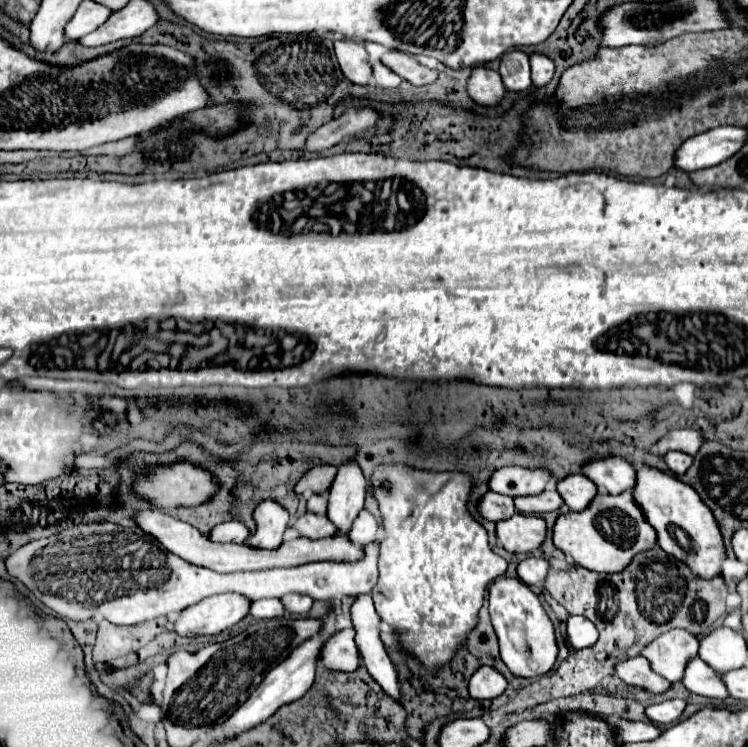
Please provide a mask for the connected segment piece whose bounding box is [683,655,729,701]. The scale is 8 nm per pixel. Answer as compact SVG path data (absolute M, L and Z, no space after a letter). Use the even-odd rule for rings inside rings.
M699 655L689 659L685 673L683 673L683 685L691 693L697 693L703 697L711 697L719 701L729 699L727 689L723 687L723 681L719 679L719 675Z

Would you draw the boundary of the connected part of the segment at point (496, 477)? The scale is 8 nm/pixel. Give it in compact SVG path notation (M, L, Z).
M503 467L493 473L489 487L495 493L503 495L535 495L547 487L547 483L553 479L553 473L549 469L541 467Z

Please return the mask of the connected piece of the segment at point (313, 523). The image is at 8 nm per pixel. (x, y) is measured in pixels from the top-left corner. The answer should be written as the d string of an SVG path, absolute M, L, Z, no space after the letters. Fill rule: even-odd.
M311 511L301 515L293 527L299 529L301 535L309 535L309 539L321 539L337 533L337 527L329 521L327 515L317 515Z

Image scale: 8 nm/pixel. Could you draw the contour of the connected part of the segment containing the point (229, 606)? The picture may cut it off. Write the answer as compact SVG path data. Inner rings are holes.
M223 593L181 611L173 629L183 637L215 635L239 623L251 609L251 599L239 593Z

